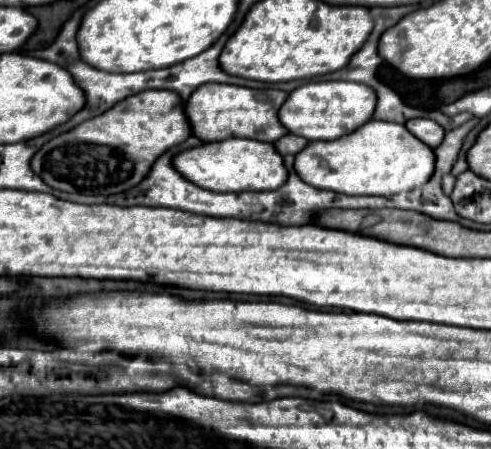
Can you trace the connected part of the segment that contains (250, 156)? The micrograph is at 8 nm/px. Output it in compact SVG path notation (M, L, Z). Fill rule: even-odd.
M225 139L215 143L203 143L193 149L185 149L175 155L173 165L181 175L195 185L201 185L209 191L223 191L223 193L241 193L241 191L271 191L281 187L287 181L287 169L277 153L275 145L263 143L257 139Z

